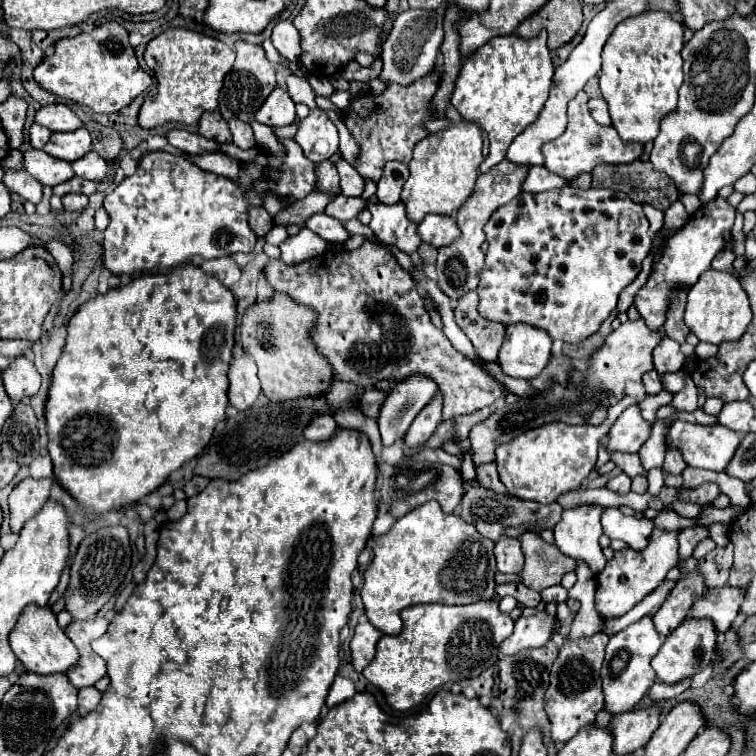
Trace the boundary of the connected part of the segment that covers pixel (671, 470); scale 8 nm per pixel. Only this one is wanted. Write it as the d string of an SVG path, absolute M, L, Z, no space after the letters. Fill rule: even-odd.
M669 451L669 453L665 455L665 463L663 463L661 469L663 469L665 473L669 473L669 475L681 475L685 467L687 467L687 463L683 463L681 455L679 455L677 451Z

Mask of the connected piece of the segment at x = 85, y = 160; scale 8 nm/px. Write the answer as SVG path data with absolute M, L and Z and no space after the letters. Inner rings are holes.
M89 151L81 159L73 161L71 167L77 177L83 177L89 181L103 181L107 175L107 161L95 151Z

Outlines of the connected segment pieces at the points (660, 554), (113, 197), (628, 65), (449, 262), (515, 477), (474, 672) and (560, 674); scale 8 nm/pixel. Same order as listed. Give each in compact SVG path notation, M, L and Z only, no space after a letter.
M653 529L653 535L649 539L649 545L643 551L631 553L631 549L617 551L611 561L607 561L607 567L597 573L597 593L595 593L595 609L601 615L601 619L615 619L631 611L645 595L649 595L659 583L665 579L667 571L677 565L677 531L661 531Z
M283 139L281 143L287 155L279 159L259 151L253 161L245 163L247 173L241 171L239 185L167 151L147 153L139 161L135 175L123 179L105 197L103 207L111 217L103 239L105 269L113 275L133 275L169 269L195 257L217 259L237 251L251 253L257 237L247 223L249 205L263 205L261 193L265 191L273 191L277 197L293 195L303 199L315 189L315 163L299 151L293 139Z
M645 11L637 17L631 17L615 27L611 37L607 39L601 57L603 57L603 69L599 75L601 93L609 103L609 113L613 119L613 127L617 129L619 137L625 143L647 143L653 141L659 133L661 119L675 111L677 107L677 91L683 83L683 25L679 21L673 21L671 15L659 13L659 11Z
M505 159L505 167L497 165L489 173L478 176L471 197L457 211L457 223L461 229L461 237L459 237L459 241L451 243L449 247L441 247L439 255L437 255L437 275L439 275L437 283L439 283L441 291L451 299L453 307L461 295L477 289L479 271L483 269L483 263L485 263L483 261L485 255L481 251L481 243L485 241L483 225L489 221L489 217L493 215L495 209L509 203L513 197L517 197L521 193L521 183L525 181L527 171L529 171L529 167L523 167L523 169L515 167L513 163L507 163L507 159Z
M624 397L608 408L608 415L599 427L593 425L567 425L567 423L547 423L537 429L521 433L511 443L503 443L495 449L495 463L499 479L509 489L511 495L523 501L553 503L559 495L581 487L591 469L597 463L599 439L607 435L619 415L629 406L635 405L635 397Z
M495 599L471 605L413 605L401 611L401 619L403 631L399 635L383 635L377 643L377 653L373 661L367 665L367 669L363 669L365 679L383 691L387 705L395 711L409 711L417 707L431 691L445 683L481 675L487 667L491 667L497 661L499 643L507 639L513 631L513 619L507 613L499 611L499 603Z
M597 633L587 639L567 641L559 647L559 657L551 669L551 683L545 691L545 713L551 721L551 739L553 743L565 743L573 739L581 727L591 725L595 715L603 709L603 691L599 683L599 669L603 663L603 653L609 637Z

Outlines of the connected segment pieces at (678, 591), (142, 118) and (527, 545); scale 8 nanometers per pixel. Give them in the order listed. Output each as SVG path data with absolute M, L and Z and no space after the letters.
M697 571L689 573L687 579L681 579L673 587L673 591L667 597L667 601L663 603L663 607L653 615L655 629L663 637L667 637L673 629L677 629L683 623L683 619L687 617L687 611L691 609L695 599L699 599L699 595L703 595L703 591L705 591L703 579L699 579Z
M167 29L147 43L145 63L157 77L157 87L145 95L137 123L143 129L161 127L165 123L197 125L205 111L217 109L219 91L227 71L233 67L235 51L219 39L189 31Z
M527 531L519 539L525 553L525 567L521 571L521 579L527 587L543 591L551 585L559 585L565 573L577 569L575 559L565 557L557 547L543 541L537 533Z

